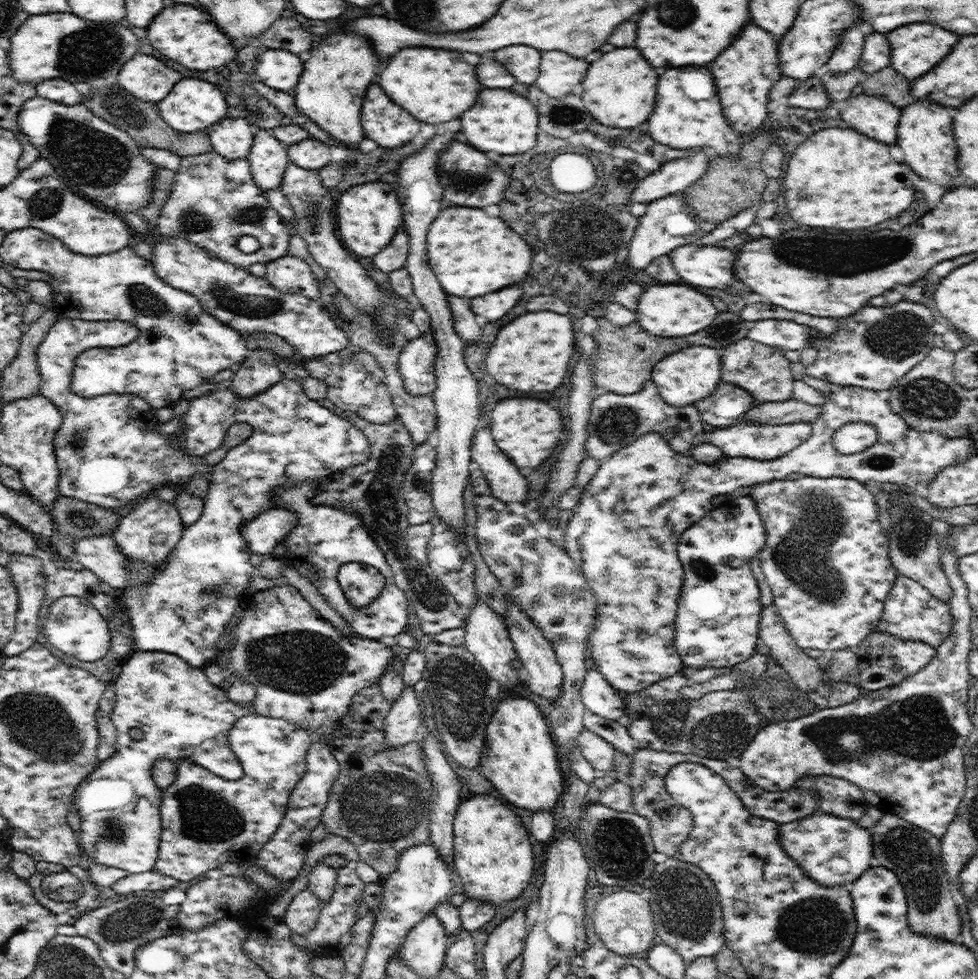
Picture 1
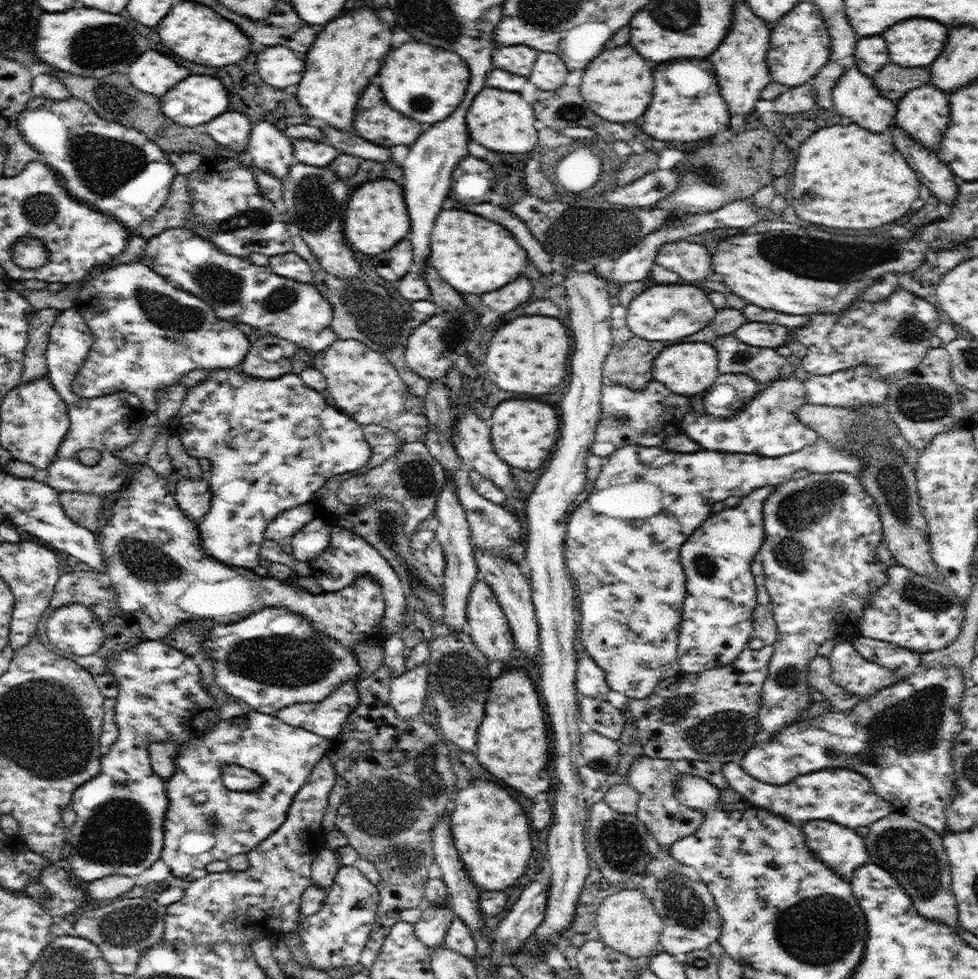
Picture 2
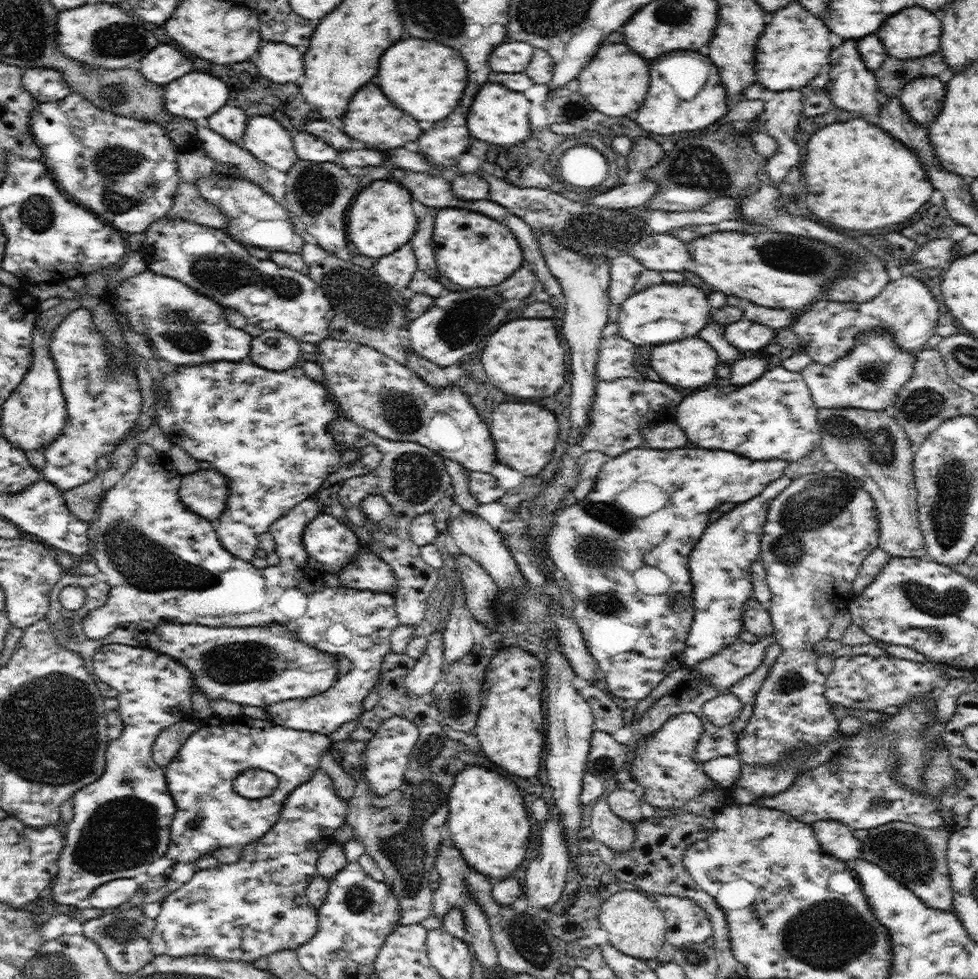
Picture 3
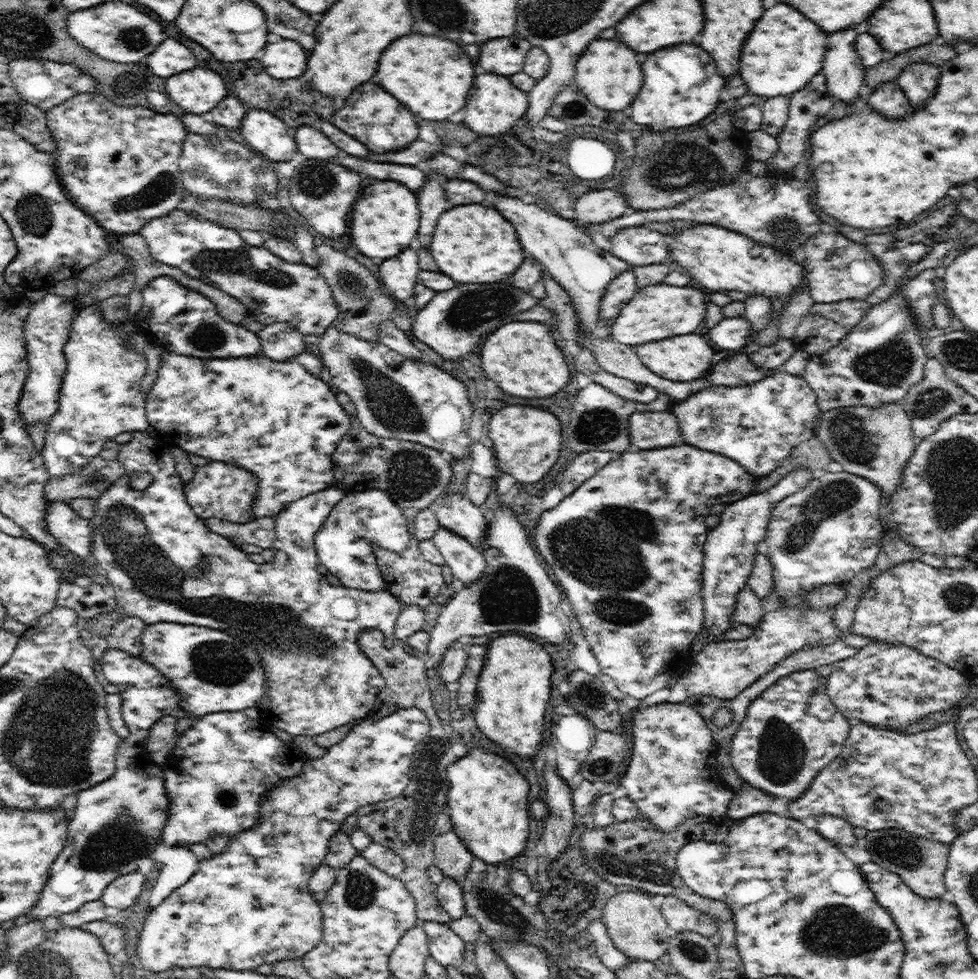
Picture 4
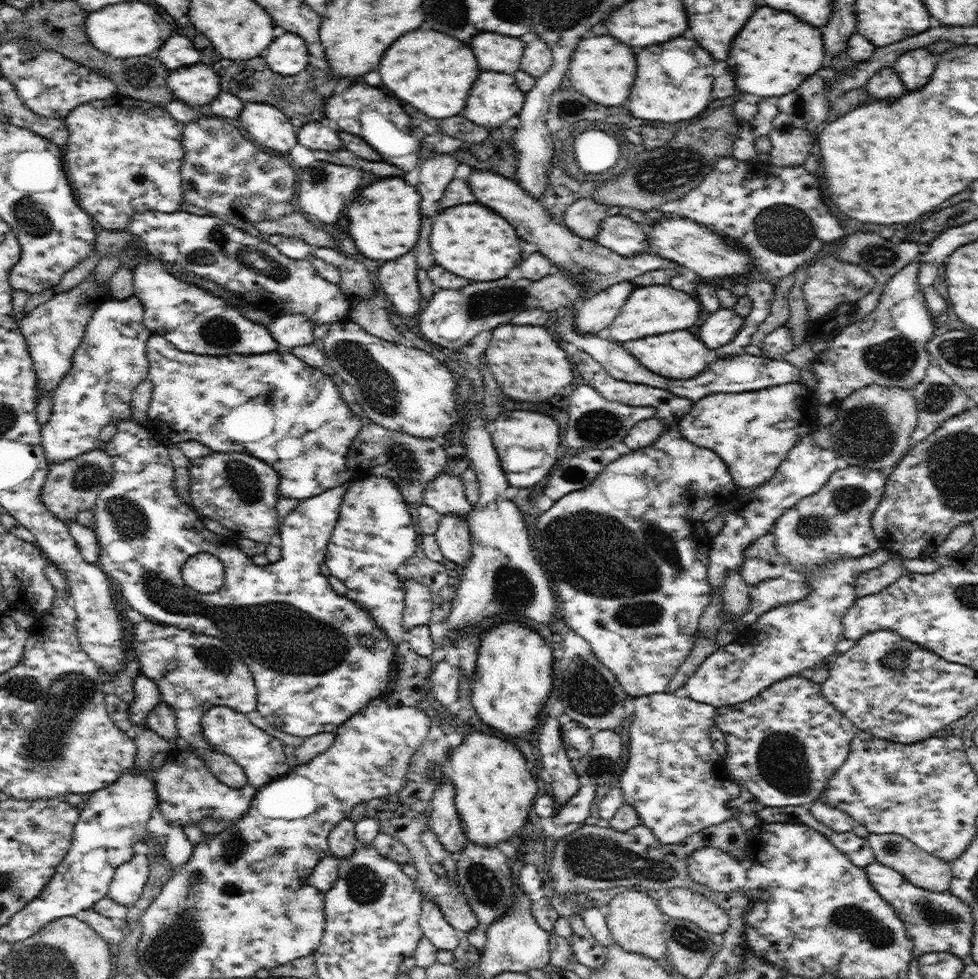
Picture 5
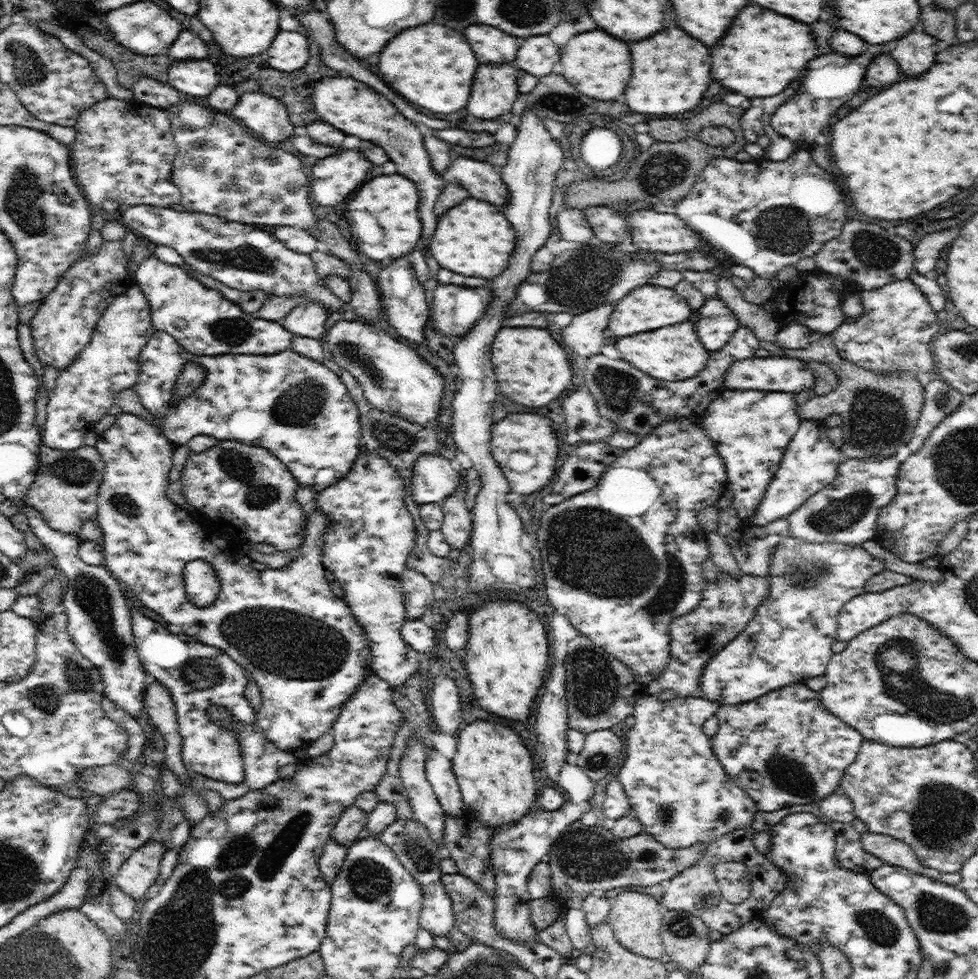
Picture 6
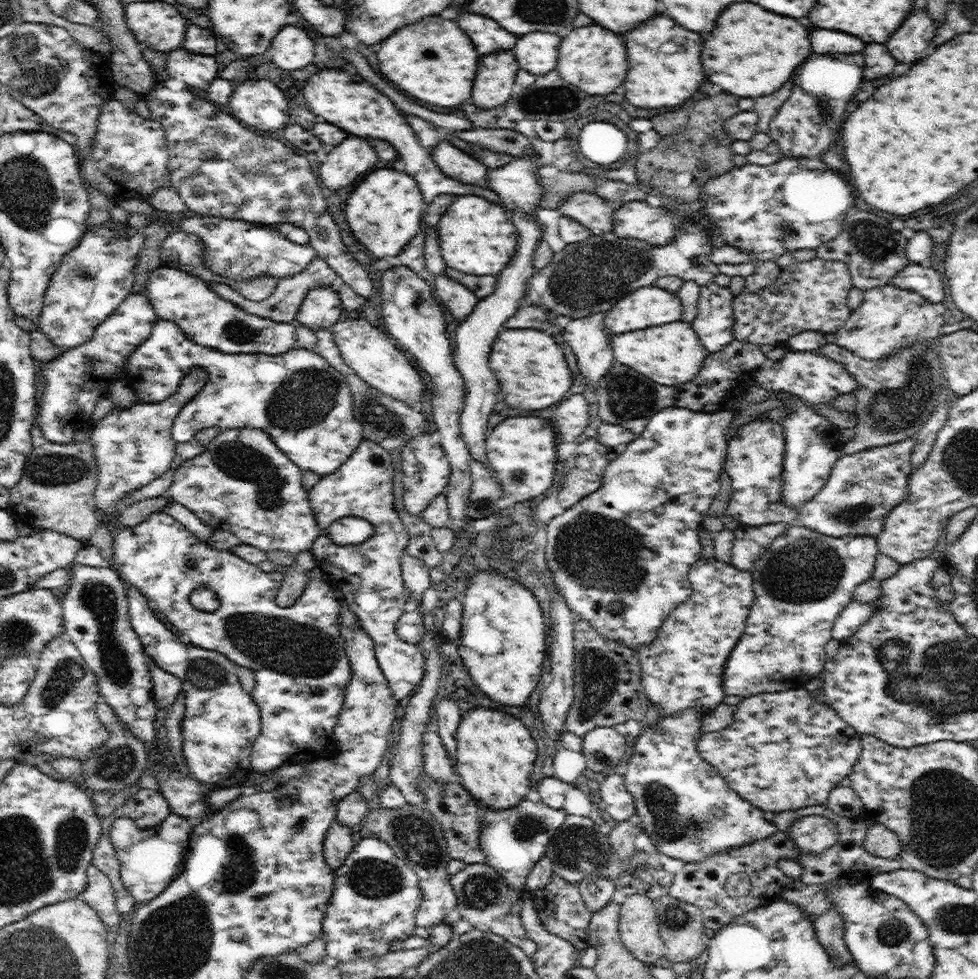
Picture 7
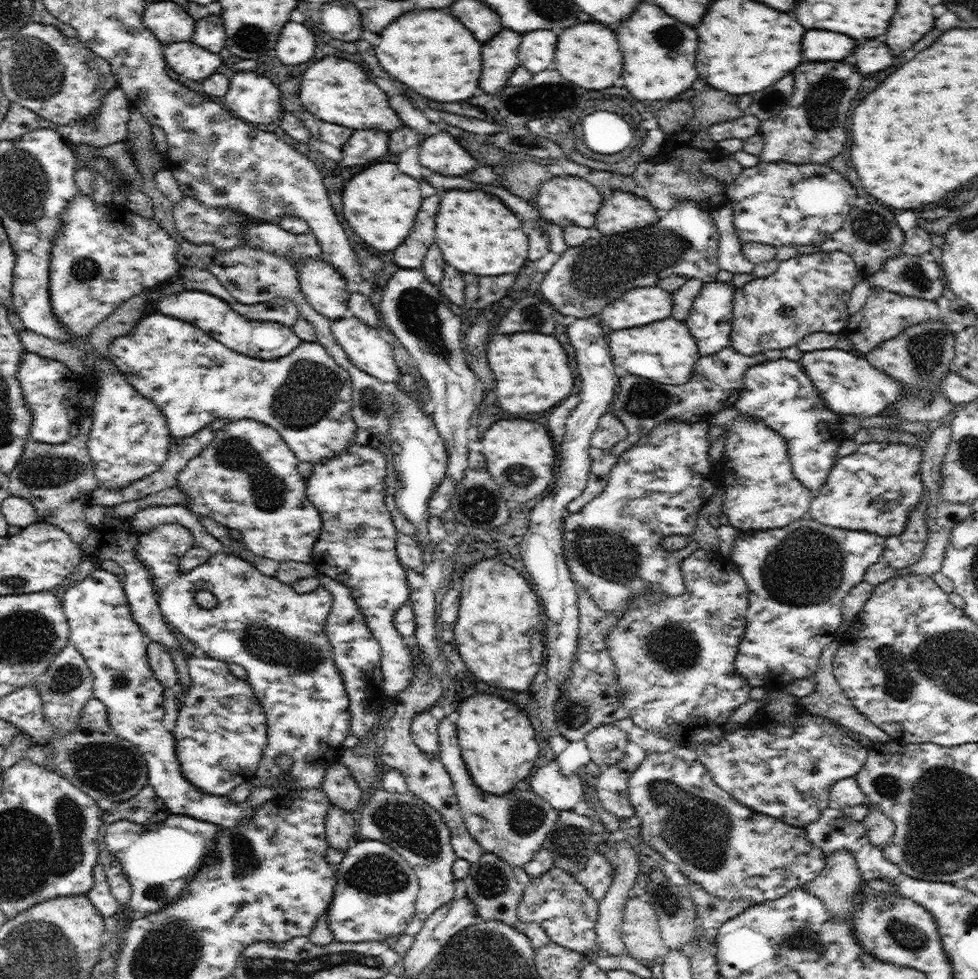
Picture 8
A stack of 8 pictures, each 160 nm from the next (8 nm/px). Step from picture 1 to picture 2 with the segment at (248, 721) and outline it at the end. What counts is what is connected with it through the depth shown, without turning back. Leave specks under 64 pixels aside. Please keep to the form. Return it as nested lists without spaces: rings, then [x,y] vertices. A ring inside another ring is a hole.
[[[256,710],[229,721],[220,721],[206,736],[186,741],[177,752],[174,774],[167,780],[169,800],[167,818],[165,818],[164,840],[161,860],[170,867],[174,876],[188,878],[194,870],[205,869],[210,862],[222,860],[226,863],[234,854],[247,854],[263,840],[282,826],[286,820],[292,799],[300,787],[306,784],[310,773],[318,761],[329,749],[330,741],[308,730],[289,726],[277,716],[264,714]],[[236,764],[250,769],[263,778],[264,784],[258,790],[230,790],[224,786],[221,766]],[[204,792],[208,800],[196,805],[192,796]]]

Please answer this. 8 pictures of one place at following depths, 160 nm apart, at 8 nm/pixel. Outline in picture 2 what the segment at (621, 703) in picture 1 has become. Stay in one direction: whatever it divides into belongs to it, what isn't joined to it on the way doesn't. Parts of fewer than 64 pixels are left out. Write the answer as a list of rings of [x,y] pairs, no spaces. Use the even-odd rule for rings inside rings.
[[[584,651],[577,652],[576,688],[578,694],[591,696],[606,701],[610,690],[605,679],[605,672]]]

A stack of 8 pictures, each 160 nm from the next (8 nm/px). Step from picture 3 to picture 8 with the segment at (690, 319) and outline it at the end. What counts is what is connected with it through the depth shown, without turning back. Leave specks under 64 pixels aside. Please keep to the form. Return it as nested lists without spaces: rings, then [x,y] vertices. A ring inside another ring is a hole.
[[[659,285],[627,290],[620,298],[607,304],[600,313],[604,326],[612,330],[644,326],[668,318],[672,314],[673,294]]]

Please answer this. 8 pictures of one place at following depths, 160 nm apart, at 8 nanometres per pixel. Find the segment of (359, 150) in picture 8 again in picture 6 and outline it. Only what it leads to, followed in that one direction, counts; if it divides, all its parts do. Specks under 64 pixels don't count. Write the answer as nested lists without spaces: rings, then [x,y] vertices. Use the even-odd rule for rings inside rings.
[[[342,150],[336,156],[315,160],[307,169],[311,196],[314,196],[314,200],[322,206],[336,206],[344,202],[350,196],[350,192],[354,192],[364,182],[370,166],[372,164],[358,150]]]

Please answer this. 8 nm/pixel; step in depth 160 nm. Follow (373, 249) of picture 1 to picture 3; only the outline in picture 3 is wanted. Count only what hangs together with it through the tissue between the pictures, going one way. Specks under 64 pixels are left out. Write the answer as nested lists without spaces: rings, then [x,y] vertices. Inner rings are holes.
[[[374,180],[368,188],[364,188],[350,212],[348,212],[348,236],[356,250],[361,255],[370,256],[371,260],[392,254],[406,242],[410,242],[412,234],[416,232],[418,220],[412,210],[412,194],[402,188],[400,184],[386,182],[386,180]]]

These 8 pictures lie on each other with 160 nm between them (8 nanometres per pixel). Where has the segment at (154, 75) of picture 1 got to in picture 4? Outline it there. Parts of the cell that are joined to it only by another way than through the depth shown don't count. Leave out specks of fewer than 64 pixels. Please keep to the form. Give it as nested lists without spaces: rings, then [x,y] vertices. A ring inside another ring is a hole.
[[[166,38],[156,48],[156,52],[150,54],[144,61],[157,77],[163,79],[196,66],[196,58],[194,58],[192,50],[174,38]]]

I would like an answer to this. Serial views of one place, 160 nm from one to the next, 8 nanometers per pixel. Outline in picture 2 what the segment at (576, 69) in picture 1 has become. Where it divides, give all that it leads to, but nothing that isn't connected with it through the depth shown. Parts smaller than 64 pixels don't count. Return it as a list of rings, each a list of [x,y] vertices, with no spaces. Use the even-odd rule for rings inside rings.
[[[537,51],[537,59],[529,78],[538,89],[556,90],[564,84],[566,76],[568,76],[568,70],[557,54]]]

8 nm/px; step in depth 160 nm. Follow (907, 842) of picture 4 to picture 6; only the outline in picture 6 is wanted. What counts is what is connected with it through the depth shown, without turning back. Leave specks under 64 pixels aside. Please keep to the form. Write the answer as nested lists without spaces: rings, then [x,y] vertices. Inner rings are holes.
[[[867,831],[861,834],[861,843],[867,853],[877,856],[883,863],[898,866],[910,873],[928,875],[938,881],[962,889],[960,872],[946,874],[928,870],[924,864],[920,863],[920,859],[912,847],[904,841],[890,835]]]

